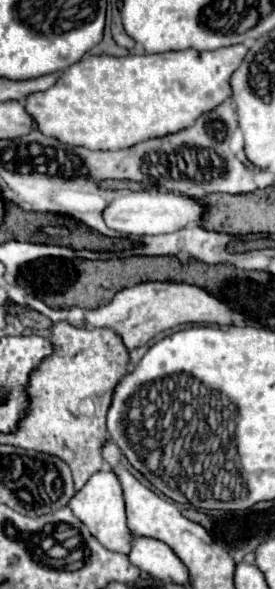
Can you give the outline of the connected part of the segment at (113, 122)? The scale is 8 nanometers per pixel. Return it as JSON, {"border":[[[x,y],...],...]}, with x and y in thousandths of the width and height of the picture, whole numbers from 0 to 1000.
{"border":[[[887,75],[822,78],[771,88],[727,88],[705,81],[524,92],[524,95],[313,95],[291,105],[240,115],[204,143],[167,156],[102,160],[95,190],[131,207],[153,228],[175,228],[247,248],[305,248],[320,255],[444,255],[524,241],[538,234],[655,224],[713,207],[742,190],[778,187],[836,163],[836,129],[865,119],[902,81]]]}

